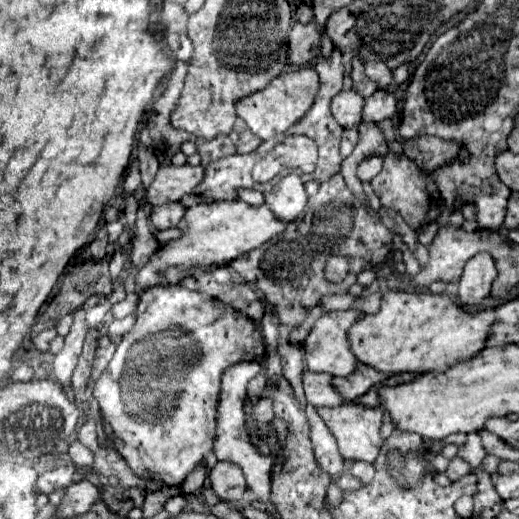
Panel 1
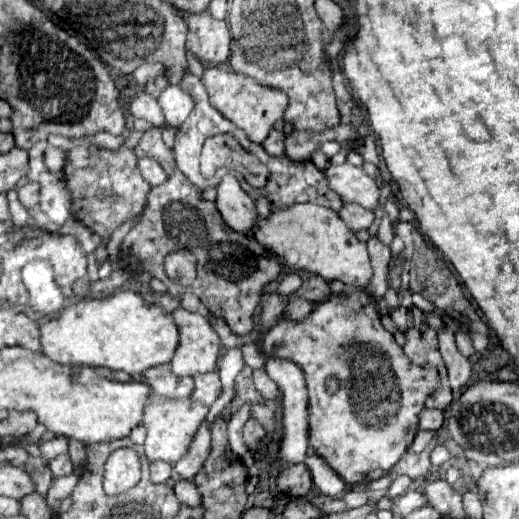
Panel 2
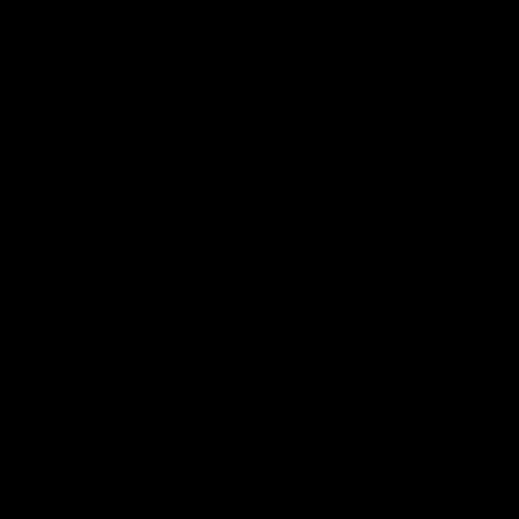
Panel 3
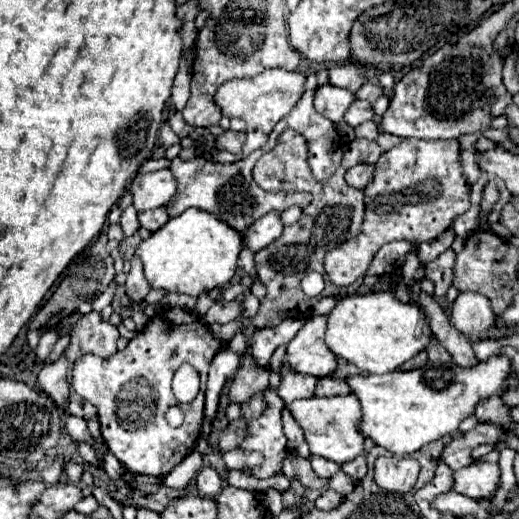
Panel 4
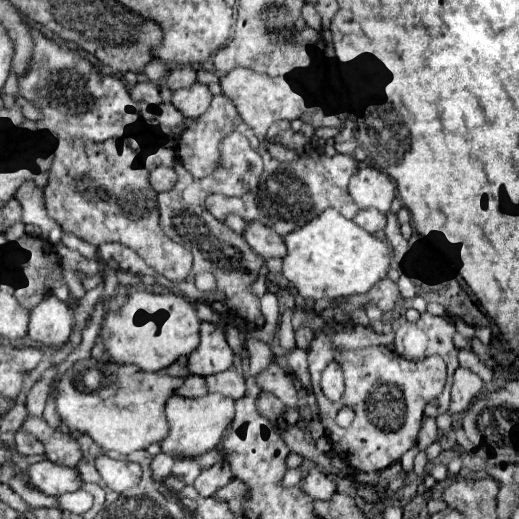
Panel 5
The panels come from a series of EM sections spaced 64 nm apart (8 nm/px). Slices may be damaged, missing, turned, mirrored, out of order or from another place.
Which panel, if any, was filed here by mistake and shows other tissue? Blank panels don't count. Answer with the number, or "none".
none

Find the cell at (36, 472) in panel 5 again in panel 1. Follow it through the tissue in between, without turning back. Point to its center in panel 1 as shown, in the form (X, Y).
(510, 485)

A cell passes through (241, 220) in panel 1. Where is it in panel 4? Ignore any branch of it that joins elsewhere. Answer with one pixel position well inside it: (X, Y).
(193, 254)

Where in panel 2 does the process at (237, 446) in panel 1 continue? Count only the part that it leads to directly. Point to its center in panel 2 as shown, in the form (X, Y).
(292, 381)

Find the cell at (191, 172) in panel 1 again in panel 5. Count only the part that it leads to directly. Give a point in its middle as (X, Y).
(370, 188)

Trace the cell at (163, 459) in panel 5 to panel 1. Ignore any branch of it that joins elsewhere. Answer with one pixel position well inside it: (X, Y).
(361, 471)

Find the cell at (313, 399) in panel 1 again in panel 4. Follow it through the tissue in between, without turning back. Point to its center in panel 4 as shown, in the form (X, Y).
(293, 386)

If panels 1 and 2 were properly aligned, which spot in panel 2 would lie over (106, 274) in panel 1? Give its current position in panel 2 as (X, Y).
(412, 274)

